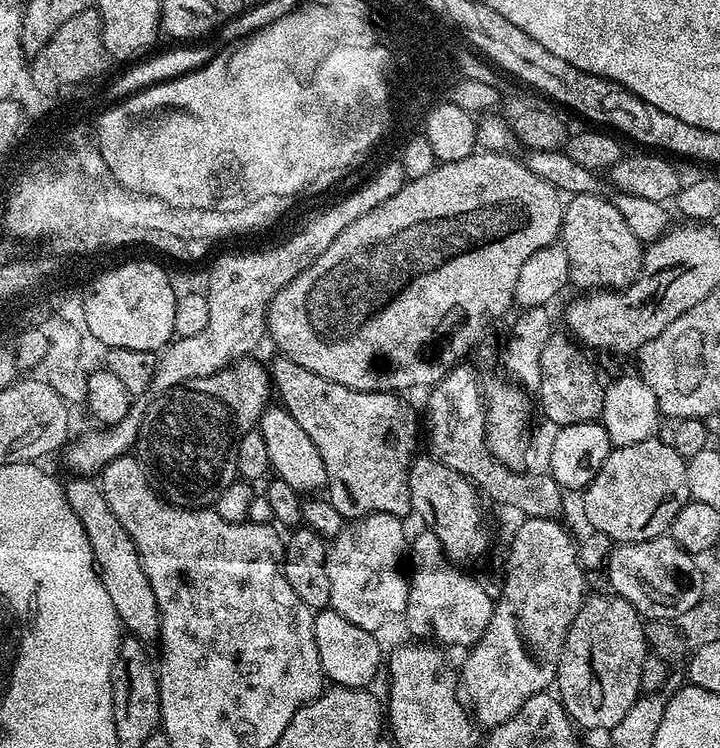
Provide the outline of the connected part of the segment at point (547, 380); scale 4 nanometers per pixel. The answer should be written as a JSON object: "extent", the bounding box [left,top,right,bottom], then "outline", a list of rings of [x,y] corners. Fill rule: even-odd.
{"extent":[538,331,605,426],"outline":[[[553,331],[542,350],[542,382],[538,389],[540,408],[552,426],[599,421],[603,410],[605,385],[581,345],[563,331]]]}

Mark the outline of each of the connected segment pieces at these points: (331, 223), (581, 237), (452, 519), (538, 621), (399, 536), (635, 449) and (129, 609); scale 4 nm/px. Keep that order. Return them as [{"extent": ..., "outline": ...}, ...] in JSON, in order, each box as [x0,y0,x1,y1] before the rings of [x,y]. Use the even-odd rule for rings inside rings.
[{"extent":[163,158,406,378],"outline":[[[392,158],[380,165],[381,168],[361,188],[354,189],[349,196],[342,197],[337,204],[318,213],[309,222],[308,228],[294,233],[285,244],[277,248],[264,248],[261,252],[236,252],[233,256],[220,256],[213,262],[206,287],[210,302],[210,322],[206,330],[173,339],[163,349],[168,364],[178,368],[180,378],[206,378],[255,353],[252,351],[266,340],[268,307],[278,290],[285,288],[290,281],[298,278],[298,274],[302,274],[302,270],[311,266],[326,250],[326,246],[330,246],[330,242],[334,242],[334,238],[338,238],[338,234],[350,226],[350,222],[358,222],[362,214],[370,214],[372,206],[382,206],[382,202],[394,198],[394,194],[402,190],[406,177],[399,159]]]},{"extent":[559,194,644,290],"outline":[[[576,194],[564,204],[559,239],[566,250],[568,279],[580,290],[619,290],[628,288],[638,278],[644,264],[642,241],[626,226],[622,214],[611,199],[590,194]]]},{"extent":[408,454,488,566],"outline":[[[420,454],[413,459],[408,481],[412,512],[424,519],[423,527],[427,531],[438,534],[438,542],[442,542],[448,559],[457,566],[474,563],[484,552],[484,531],[488,528],[477,487],[429,454]]]},{"extent":[458,517,586,730],"outline":[[[534,517],[532,519],[521,519],[521,524],[517,526],[516,533],[512,536],[512,545],[507,545],[506,551],[509,554],[509,562],[507,563],[507,572],[503,573],[504,585],[500,588],[500,596],[495,601],[492,609],[492,617],[490,618],[490,626],[486,628],[486,634],[478,640],[478,642],[467,649],[464,665],[458,668],[458,680],[462,685],[463,695],[468,695],[467,703],[470,705],[471,715],[474,717],[477,725],[483,726],[485,729],[491,730],[497,728],[498,725],[504,724],[510,718],[514,718],[514,714],[518,714],[518,710],[522,710],[522,706],[526,706],[526,702],[530,702],[530,698],[534,698],[539,692],[548,692],[556,683],[556,667],[560,665],[560,652],[564,648],[566,642],[566,634],[570,630],[570,626],[574,622],[574,618],[578,614],[578,610],[584,605],[586,599],[586,591],[584,592],[584,576],[585,569],[581,568],[578,558],[576,557],[576,540],[566,529],[559,523],[559,519],[550,517]]]},{"extent":[326,515,408,633],"outline":[[[394,515],[361,516],[347,523],[328,547],[326,570],[330,581],[331,609],[347,621],[377,633],[394,618],[403,617],[408,601],[406,562],[408,533]]]},{"extent":[583,438,690,544],"outline":[[[653,438],[634,445],[613,447],[612,452],[602,462],[602,470],[594,474],[594,482],[583,489],[584,516],[588,519],[587,527],[594,532],[606,534],[616,544],[646,542],[665,535],[671,529],[678,510],[686,506],[690,499],[690,486],[686,482],[687,459],[674,450],[667,439]]]},{"extent":[63,476,160,641],"outline":[[[86,476],[68,479],[72,480],[63,481],[66,502],[70,502],[70,510],[78,514],[82,522],[82,530],[86,530],[96,573],[100,576],[102,586],[106,586],[106,594],[110,594],[110,602],[114,602],[114,610],[118,614],[121,625],[138,640],[155,641],[160,634],[158,602],[154,598],[150,578],[146,578],[142,570],[138,550],[130,534],[126,534],[126,526],[122,526],[118,518],[114,518],[114,510],[110,510],[110,502],[106,502],[95,479]]]}]

